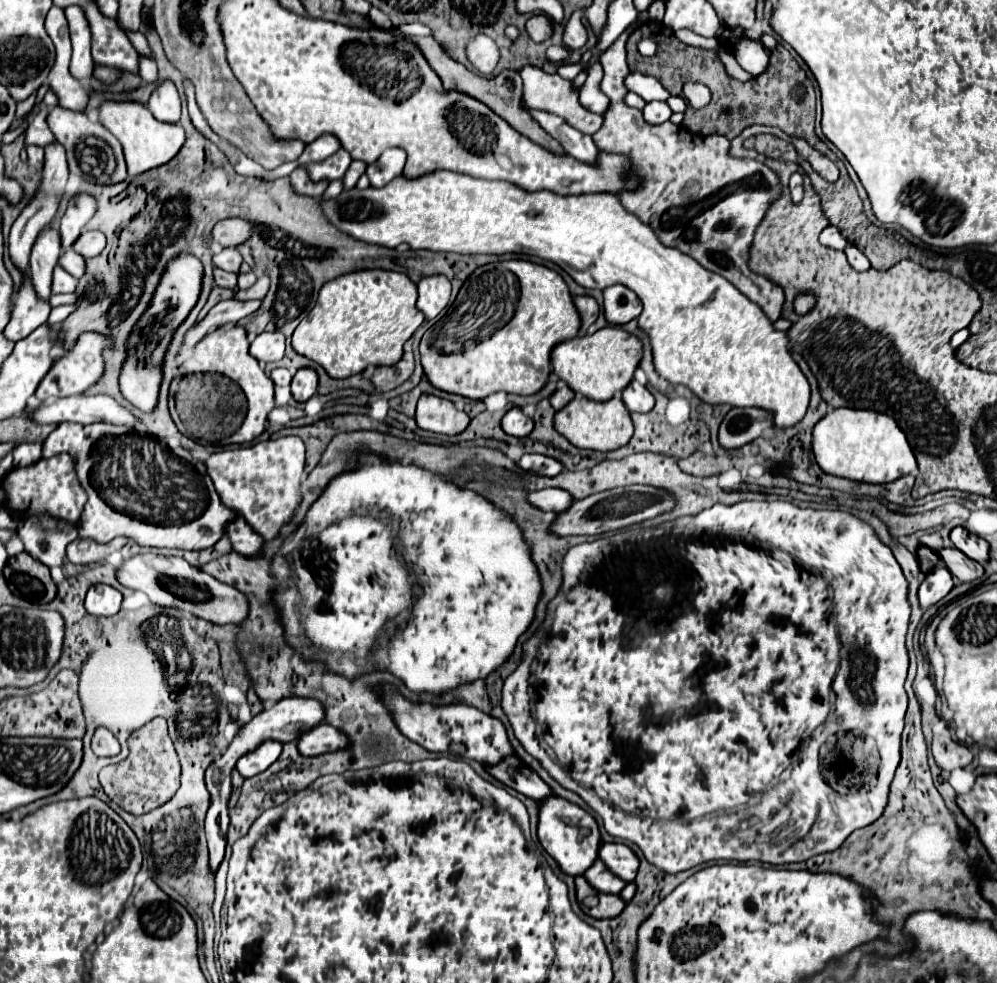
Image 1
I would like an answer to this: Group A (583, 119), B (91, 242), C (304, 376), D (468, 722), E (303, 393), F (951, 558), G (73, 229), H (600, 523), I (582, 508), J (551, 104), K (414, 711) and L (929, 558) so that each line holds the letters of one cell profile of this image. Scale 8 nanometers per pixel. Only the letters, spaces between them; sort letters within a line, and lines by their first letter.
A J
B
C E
D K
F
G
H I
L

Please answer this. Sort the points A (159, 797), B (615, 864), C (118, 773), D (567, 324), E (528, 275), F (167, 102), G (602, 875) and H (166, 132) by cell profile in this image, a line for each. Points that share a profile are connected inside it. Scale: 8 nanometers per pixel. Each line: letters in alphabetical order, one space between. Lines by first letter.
A C
B
D E
F
G
H

